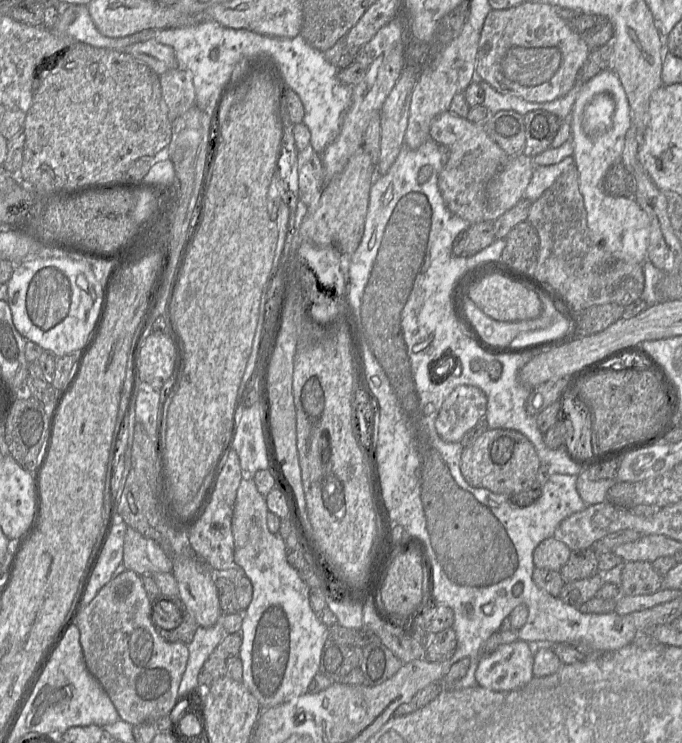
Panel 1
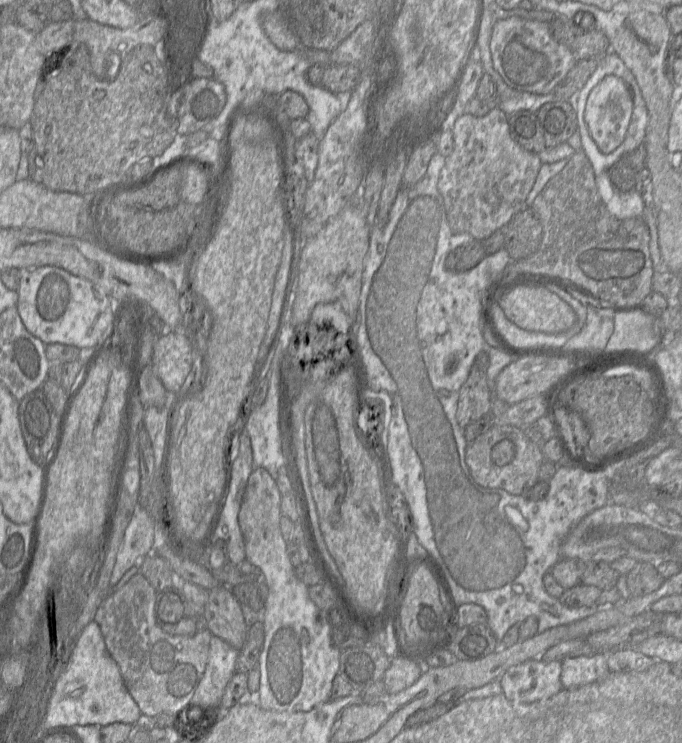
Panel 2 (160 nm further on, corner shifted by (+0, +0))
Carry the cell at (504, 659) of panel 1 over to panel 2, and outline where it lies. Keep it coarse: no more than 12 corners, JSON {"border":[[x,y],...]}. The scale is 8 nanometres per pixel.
{"border":[[530,659],[499,678],[501,695],[531,704],[561,691],[560,661]]}

